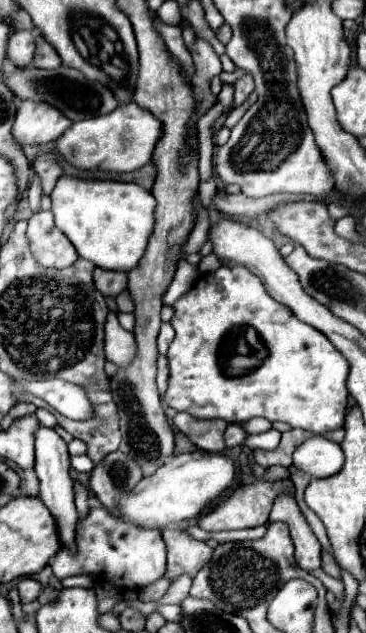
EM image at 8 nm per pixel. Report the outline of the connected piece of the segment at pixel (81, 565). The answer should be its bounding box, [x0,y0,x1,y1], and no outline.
[51,508,165,590]

